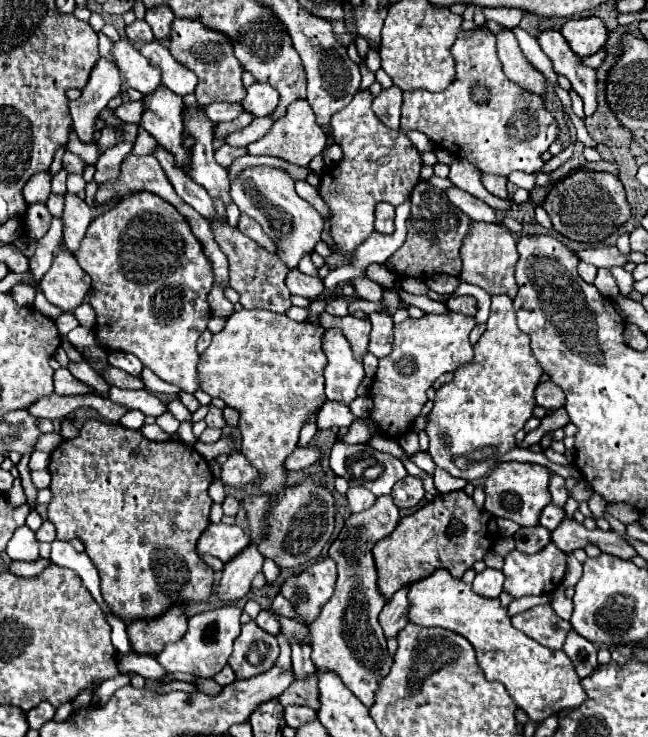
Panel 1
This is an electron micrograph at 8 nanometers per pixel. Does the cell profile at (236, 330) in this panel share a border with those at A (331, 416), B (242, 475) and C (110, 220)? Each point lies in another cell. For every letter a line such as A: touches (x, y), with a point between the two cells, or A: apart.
A: touches (322, 405)
B: touches (248, 461)
C: touches (198, 371)

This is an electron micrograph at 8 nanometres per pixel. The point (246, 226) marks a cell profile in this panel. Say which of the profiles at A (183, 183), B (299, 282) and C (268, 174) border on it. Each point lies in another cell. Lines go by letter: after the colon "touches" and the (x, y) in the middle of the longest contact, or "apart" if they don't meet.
A: apart
B: apart
C: touches (262, 228)

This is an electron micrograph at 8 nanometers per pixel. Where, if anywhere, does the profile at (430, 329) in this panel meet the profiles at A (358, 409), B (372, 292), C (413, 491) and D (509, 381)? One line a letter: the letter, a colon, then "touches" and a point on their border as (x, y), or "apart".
A: touches (372, 404)
B: apart
C: apart
D: touches (468, 361)

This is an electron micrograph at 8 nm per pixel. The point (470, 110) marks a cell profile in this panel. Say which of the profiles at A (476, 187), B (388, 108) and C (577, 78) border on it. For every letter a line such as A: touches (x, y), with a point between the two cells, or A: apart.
A: touches (469, 163)
B: touches (400, 109)
C: apart

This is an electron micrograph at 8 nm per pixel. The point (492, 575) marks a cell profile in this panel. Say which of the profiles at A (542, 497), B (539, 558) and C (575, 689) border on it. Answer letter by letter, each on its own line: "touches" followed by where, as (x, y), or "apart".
A: apart
B: touches (504, 578)
C: touches (481, 595)

